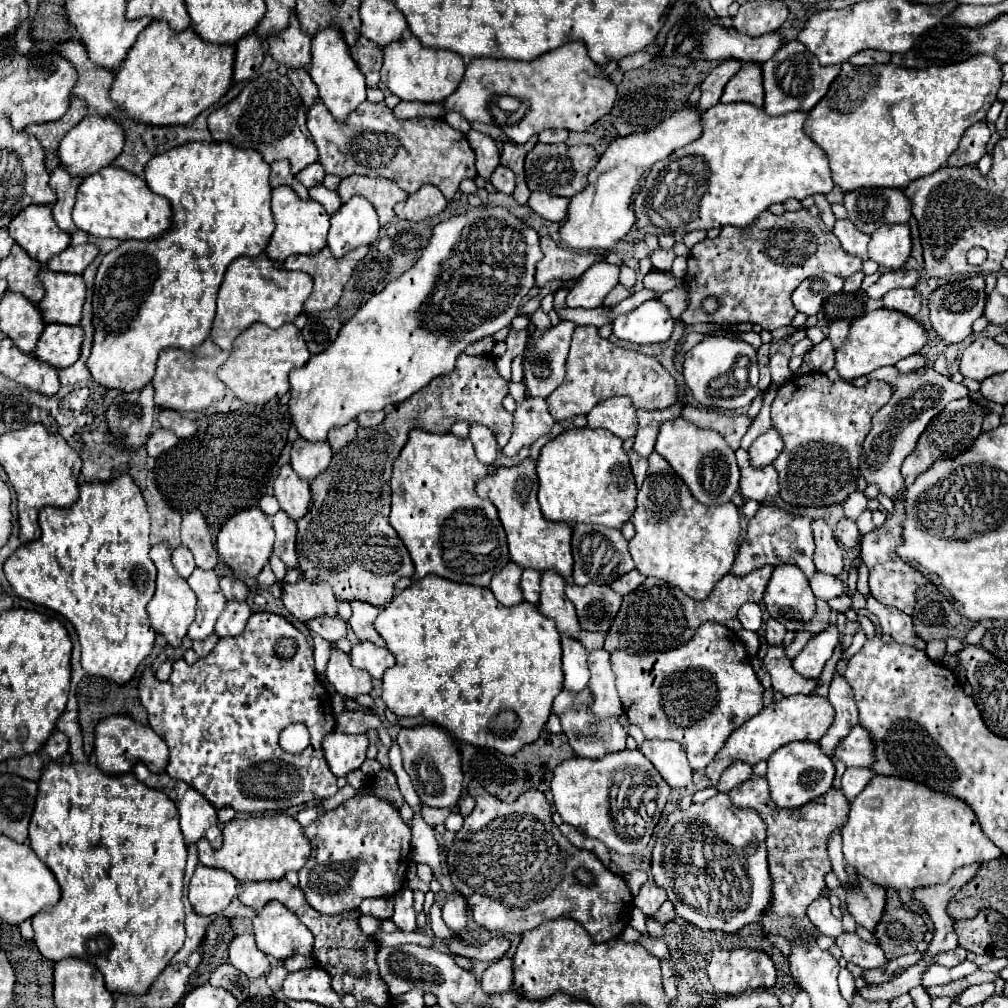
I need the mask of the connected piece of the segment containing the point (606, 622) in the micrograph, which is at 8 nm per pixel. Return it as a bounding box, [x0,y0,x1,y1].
[566,584,622,632]

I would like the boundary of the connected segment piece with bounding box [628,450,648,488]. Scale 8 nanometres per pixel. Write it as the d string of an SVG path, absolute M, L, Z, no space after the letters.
M634 450L628 452L630 456L630 468L632 468L632 474L634 474L634 480L636 480L636 486L640 488L644 478L646 478L646 468L648 468L648 460L646 458L640 458L634 454Z

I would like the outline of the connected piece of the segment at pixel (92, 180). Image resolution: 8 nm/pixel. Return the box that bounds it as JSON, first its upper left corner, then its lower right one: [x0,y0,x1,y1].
[72,166,172,242]

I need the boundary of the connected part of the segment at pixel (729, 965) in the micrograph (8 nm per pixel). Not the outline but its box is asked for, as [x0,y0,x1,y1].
[706,948,777,996]

